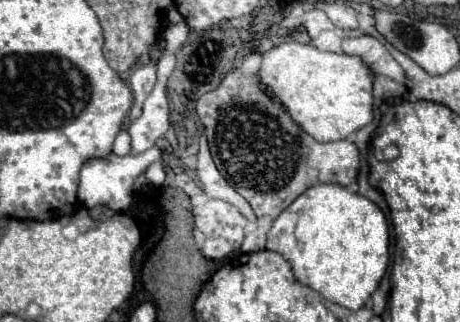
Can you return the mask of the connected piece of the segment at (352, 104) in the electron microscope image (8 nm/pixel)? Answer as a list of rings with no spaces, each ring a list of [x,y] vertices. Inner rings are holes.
[[[287,41],[265,53],[259,79],[281,101],[293,121],[321,143],[347,139],[373,121],[375,71],[357,55],[331,53],[311,43]]]

